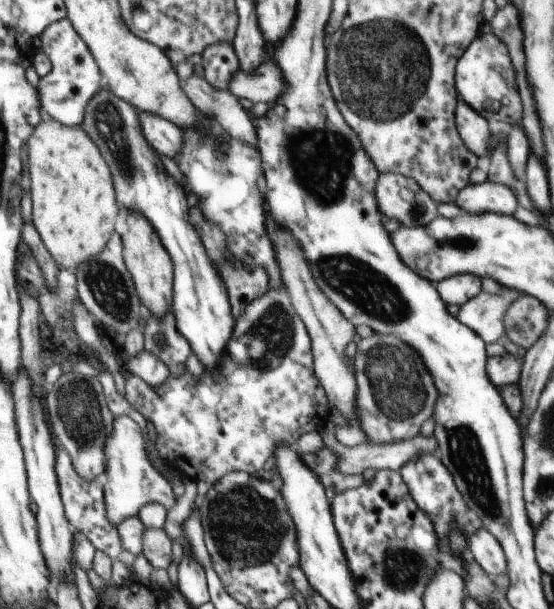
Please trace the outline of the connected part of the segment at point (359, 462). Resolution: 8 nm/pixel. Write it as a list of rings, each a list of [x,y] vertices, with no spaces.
[[[327,422],[327,424],[323,425],[323,428],[318,432],[318,434],[321,437],[323,446],[329,449],[336,456],[334,469],[345,476],[361,475],[361,472],[363,472],[363,470],[367,470],[367,468],[373,468],[375,471],[381,469],[397,471],[404,462],[407,462],[407,460],[414,456],[420,455],[421,453],[435,454],[436,440],[434,437],[422,437],[420,432],[414,437],[405,439],[404,441],[395,441],[394,443],[379,445],[361,443],[354,447],[346,447],[336,440],[334,435],[335,425],[335,422]]]

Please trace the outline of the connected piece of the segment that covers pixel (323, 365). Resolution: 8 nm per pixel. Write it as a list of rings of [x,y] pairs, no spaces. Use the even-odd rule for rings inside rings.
[[[265,220],[265,226],[275,248],[275,258],[281,272],[283,288],[289,294],[290,303],[301,317],[303,327],[309,336],[313,375],[326,389],[327,400],[331,401],[333,408],[339,410],[351,425],[357,425],[358,419],[354,416],[354,412],[357,411],[355,400],[358,399],[358,388],[353,367],[347,363],[343,353],[345,345],[355,334],[355,326],[342,315],[342,312],[339,312],[338,308],[335,308],[331,299],[318,287],[299,241],[289,231],[275,227],[271,220]]]

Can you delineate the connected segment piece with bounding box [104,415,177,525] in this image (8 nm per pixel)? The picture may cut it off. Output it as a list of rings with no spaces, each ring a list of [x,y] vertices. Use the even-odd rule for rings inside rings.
[[[127,415],[114,418],[114,427],[106,442],[106,472],[104,487],[106,505],[110,521],[118,525],[125,519],[138,516],[140,509],[147,503],[159,503],[167,511],[177,504],[177,497],[171,491],[170,482],[154,470],[143,448],[139,424]]]

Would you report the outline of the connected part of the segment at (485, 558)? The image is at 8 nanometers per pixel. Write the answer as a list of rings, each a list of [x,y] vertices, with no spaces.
[[[482,526],[466,538],[468,554],[489,576],[506,572],[506,560],[498,540]]]

